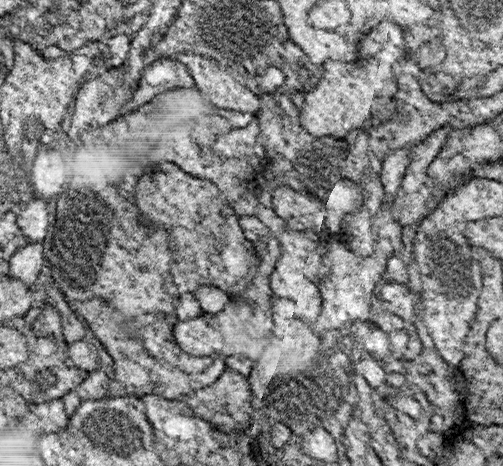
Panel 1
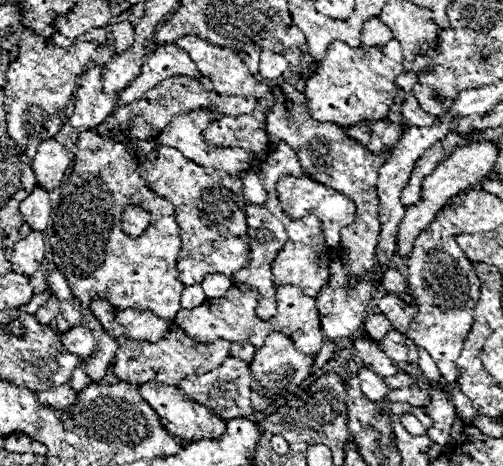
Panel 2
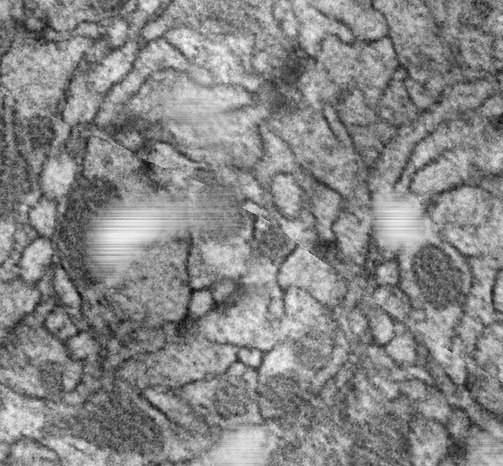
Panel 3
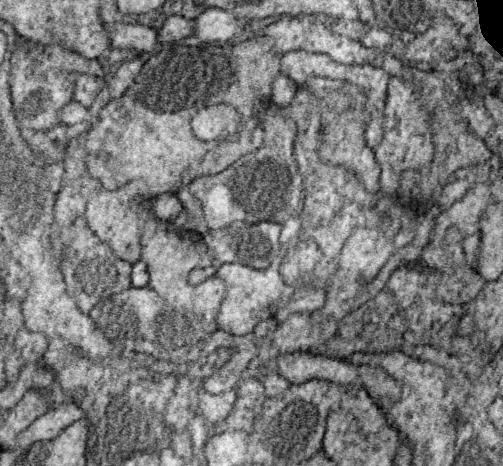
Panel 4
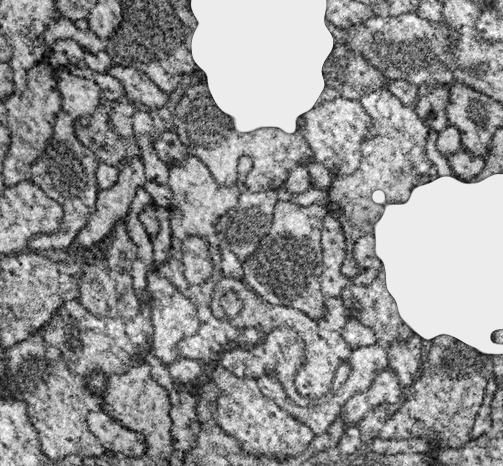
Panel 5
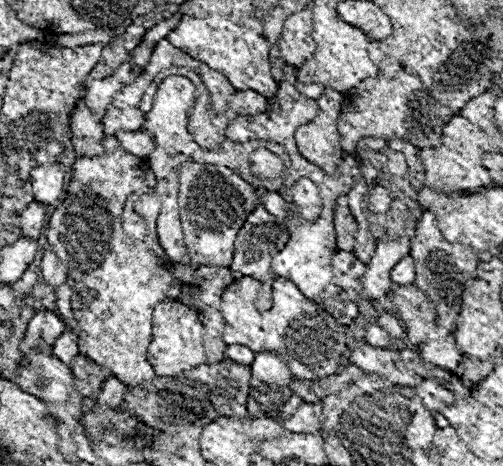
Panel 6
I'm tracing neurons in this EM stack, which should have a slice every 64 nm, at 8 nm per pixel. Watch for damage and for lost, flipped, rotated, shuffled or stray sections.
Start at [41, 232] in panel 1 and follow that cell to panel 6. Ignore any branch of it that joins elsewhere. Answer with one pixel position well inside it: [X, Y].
[34, 215]

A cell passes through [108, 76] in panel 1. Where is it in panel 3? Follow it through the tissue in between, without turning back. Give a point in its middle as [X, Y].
[83, 106]

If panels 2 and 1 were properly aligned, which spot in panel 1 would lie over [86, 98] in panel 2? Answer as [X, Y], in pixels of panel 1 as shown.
[83, 112]

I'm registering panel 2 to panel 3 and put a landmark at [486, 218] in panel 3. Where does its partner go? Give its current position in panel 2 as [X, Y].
[494, 223]

